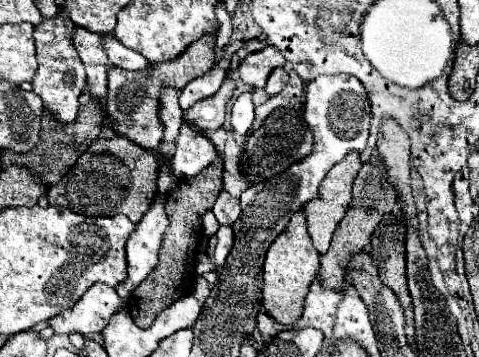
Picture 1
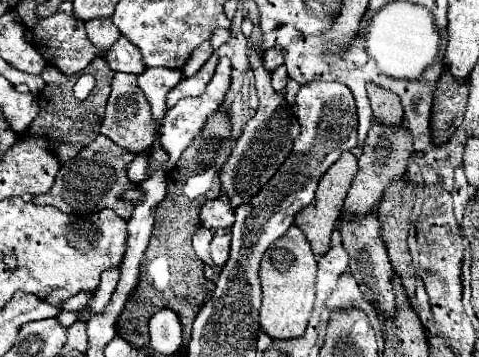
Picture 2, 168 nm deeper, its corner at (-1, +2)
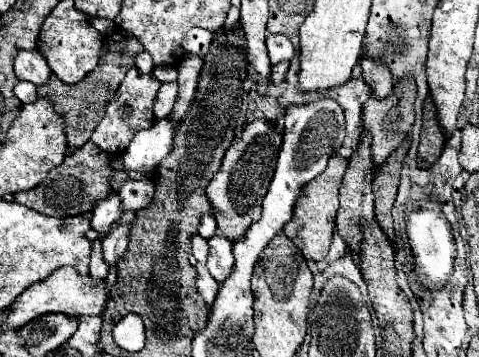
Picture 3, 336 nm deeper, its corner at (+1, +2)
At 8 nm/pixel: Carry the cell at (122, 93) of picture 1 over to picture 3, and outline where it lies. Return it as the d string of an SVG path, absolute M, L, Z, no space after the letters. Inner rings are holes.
M131 67L127 71L123 83L119 85L113 101L107 105L105 117L95 127L95 131L91 135L91 141L95 145L99 145L103 151L109 151L113 155L121 155L129 147L129 143L131 143L131 139L135 137L137 131L149 129L149 125L153 125L153 121L155 121L153 101L155 101L155 95L157 95L159 87L161 87L159 81L149 81L149 75L141 75L135 67Z

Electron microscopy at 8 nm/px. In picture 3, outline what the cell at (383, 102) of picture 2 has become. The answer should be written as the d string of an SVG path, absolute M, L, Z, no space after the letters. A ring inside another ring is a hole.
M365 59L365 61L361 61L361 69L363 69L365 83L373 91L373 97L385 99L385 97L389 97L389 93L393 93L393 83L395 81L393 81L389 69L381 61Z

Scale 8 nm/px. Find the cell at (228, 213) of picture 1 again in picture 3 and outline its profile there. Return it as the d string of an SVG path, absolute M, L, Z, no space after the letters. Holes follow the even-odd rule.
M211 213L203 215L203 219L201 219L201 225L199 225L199 235L201 235L201 237L205 237L205 239L209 239L209 237L213 237L213 235L215 235L215 231L217 231L215 217L213 217Z

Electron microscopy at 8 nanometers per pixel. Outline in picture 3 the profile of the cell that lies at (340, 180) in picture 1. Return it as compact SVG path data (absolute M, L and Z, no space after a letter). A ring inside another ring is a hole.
M333 155L329 159L327 169L321 175L317 175L313 181L309 181L309 185L305 185L305 193L301 193L301 197L297 199L291 221L283 227L283 233L301 249L305 259L323 261L327 251L329 251L333 231L335 231L335 215L337 215L337 209L339 209L337 195L339 195L339 187L341 187L347 163L349 161L345 157Z

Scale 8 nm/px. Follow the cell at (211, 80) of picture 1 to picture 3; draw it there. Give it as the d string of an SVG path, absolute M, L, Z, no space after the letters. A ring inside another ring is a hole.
M171 81L171 83L163 83L157 97L155 97L155 105L153 105L153 113L157 119L165 117L171 113L173 105L175 105L175 99L177 99L177 81Z

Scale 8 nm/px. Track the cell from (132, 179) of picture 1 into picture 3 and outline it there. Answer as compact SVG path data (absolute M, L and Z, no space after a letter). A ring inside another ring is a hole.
M87 141L81 149L73 151L73 155L67 155L63 163L55 167L39 187L15 193L15 201L51 217L89 213L93 209L93 203L107 199L113 191L109 179L109 175L113 173L111 159L113 159L111 153L101 151L93 141Z

